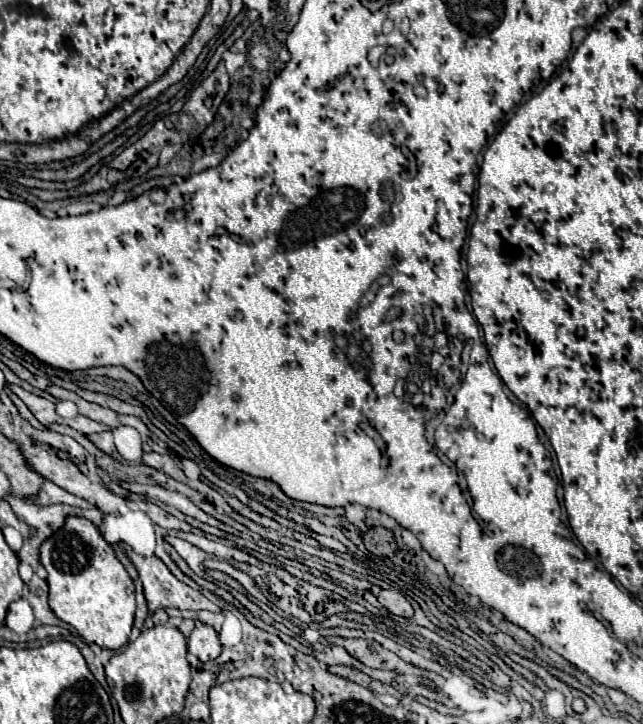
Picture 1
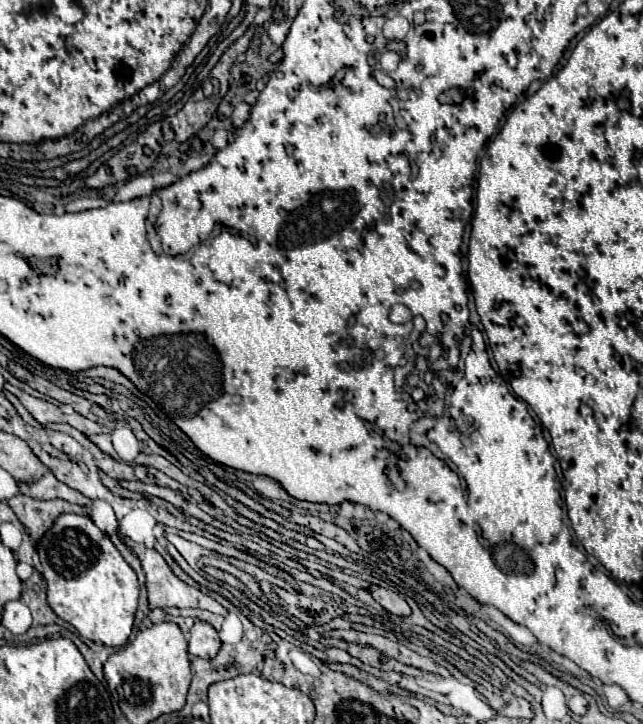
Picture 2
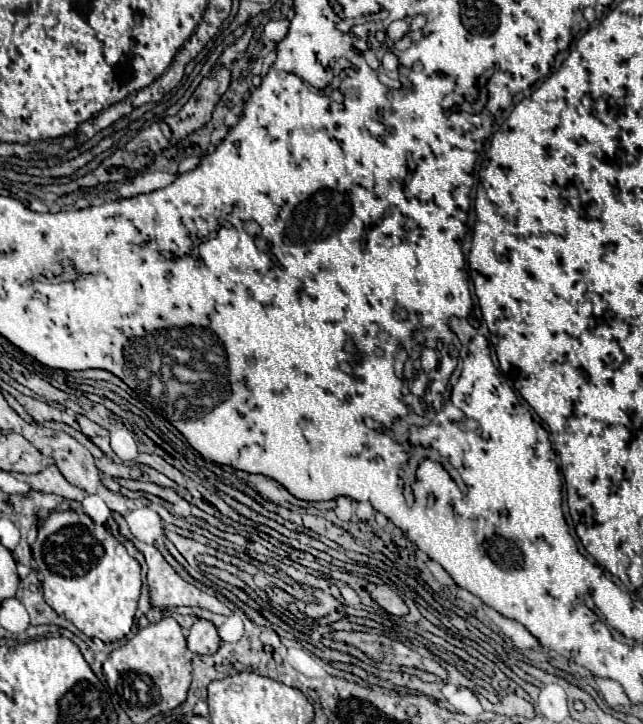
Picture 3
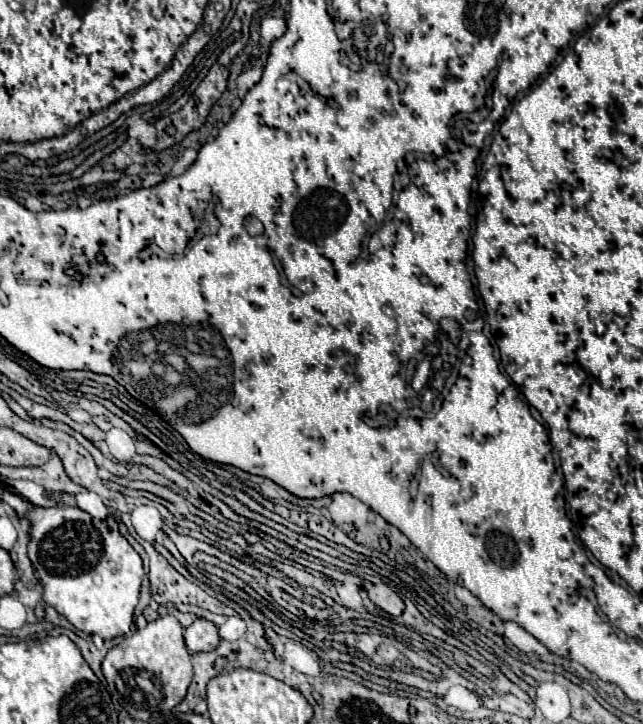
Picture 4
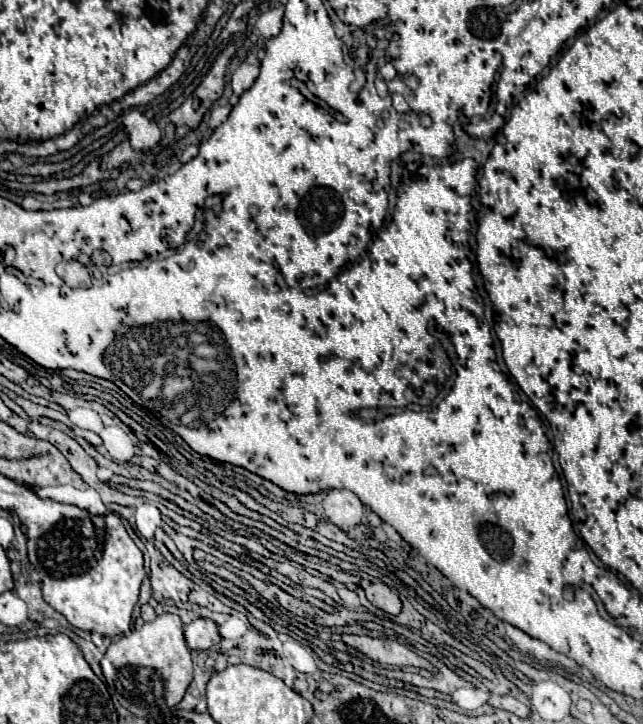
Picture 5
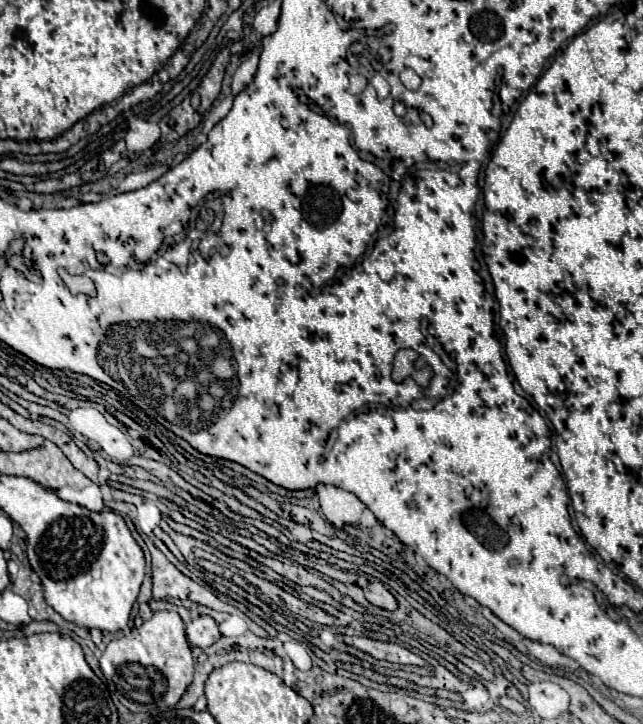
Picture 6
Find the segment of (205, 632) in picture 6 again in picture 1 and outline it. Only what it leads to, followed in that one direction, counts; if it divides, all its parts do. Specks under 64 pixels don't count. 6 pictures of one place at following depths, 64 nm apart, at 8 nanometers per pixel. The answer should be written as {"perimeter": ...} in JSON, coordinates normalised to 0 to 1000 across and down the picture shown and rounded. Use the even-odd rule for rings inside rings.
{"perimeter":[[[305,859],[305,867],[292,878],[292,901],[311,909],[314,914],[333,912],[342,906],[342,884],[339,873],[314,859]]]}

